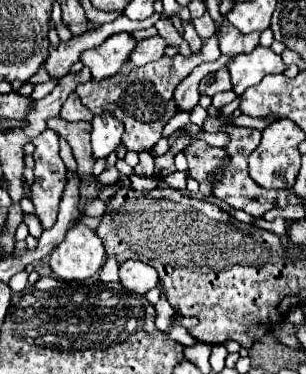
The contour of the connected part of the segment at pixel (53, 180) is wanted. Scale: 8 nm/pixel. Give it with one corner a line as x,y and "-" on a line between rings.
46,129
38,137
34,137
32,143
36,147
36,151
34,151
36,167
34,167
34,181
32,181
32,201
34,201
36,215
42,221
44,229
50,229
56,223
58,203
60,203
64,185
66,185
66,167
64,167
64,161
60,159
60,153
58,153
58,135
54,131

